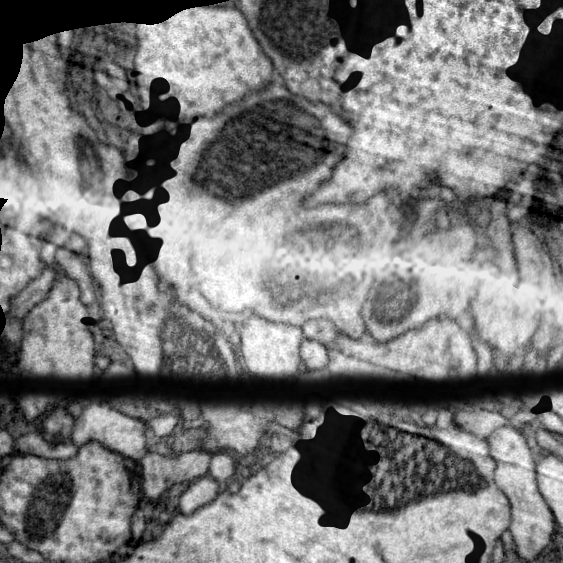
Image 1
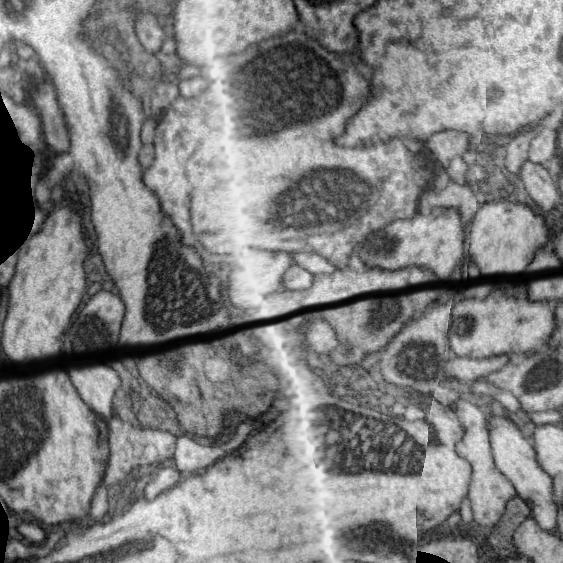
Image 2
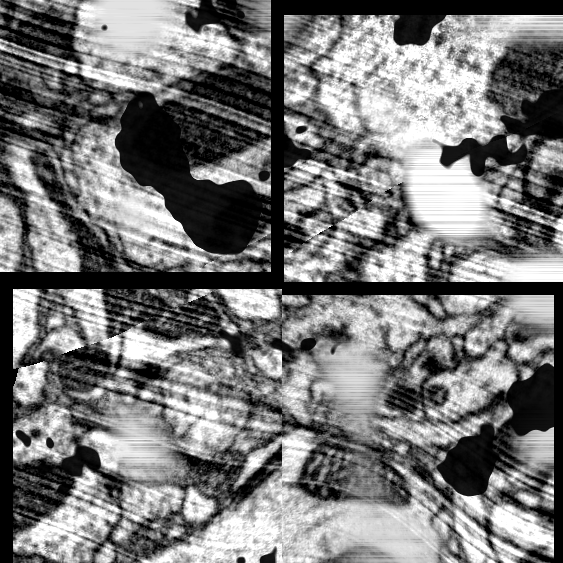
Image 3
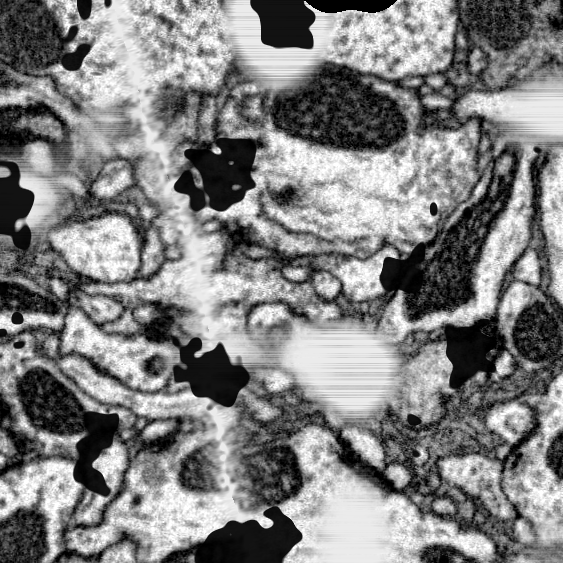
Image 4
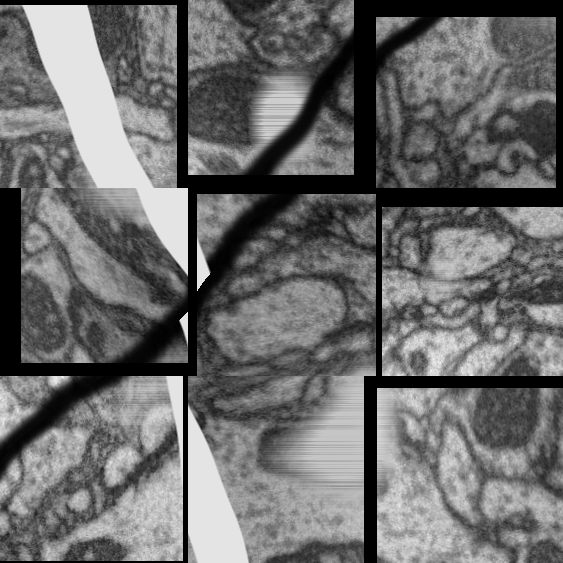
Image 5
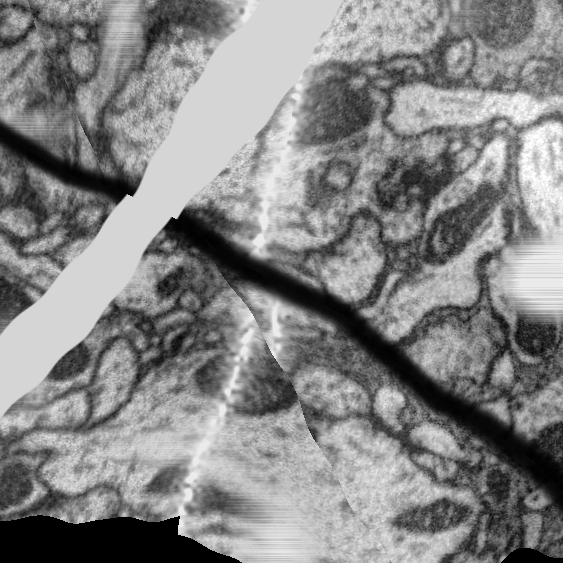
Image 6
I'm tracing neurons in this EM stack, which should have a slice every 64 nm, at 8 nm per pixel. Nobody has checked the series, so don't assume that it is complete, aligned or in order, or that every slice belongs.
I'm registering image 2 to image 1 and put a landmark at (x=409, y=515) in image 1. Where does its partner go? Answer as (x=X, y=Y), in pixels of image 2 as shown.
(x=368, y=485)

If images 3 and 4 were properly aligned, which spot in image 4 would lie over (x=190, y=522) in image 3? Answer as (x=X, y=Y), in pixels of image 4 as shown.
(x=433, y=498)

